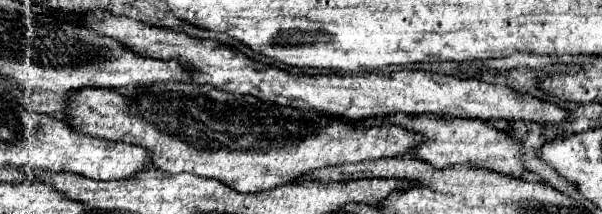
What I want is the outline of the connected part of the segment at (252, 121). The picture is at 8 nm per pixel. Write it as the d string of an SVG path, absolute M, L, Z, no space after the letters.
M152 83L130 85L122 89L80 89L72 95L74 107L66 111L74 127L88 135L98 135L108 141L124 141L146 147L152 153L154 167L166 173L194 173L200 177L218 179L240 193L266 191L270 187L296 183L306 173L328 165L362 163L380 157L410 155L422 135L412 135L398 125L364 127L350 121L322 115L320 111L296 111L294 107L278 107L274 103L258 101L252 95L234 95L210 85L194 83Z

